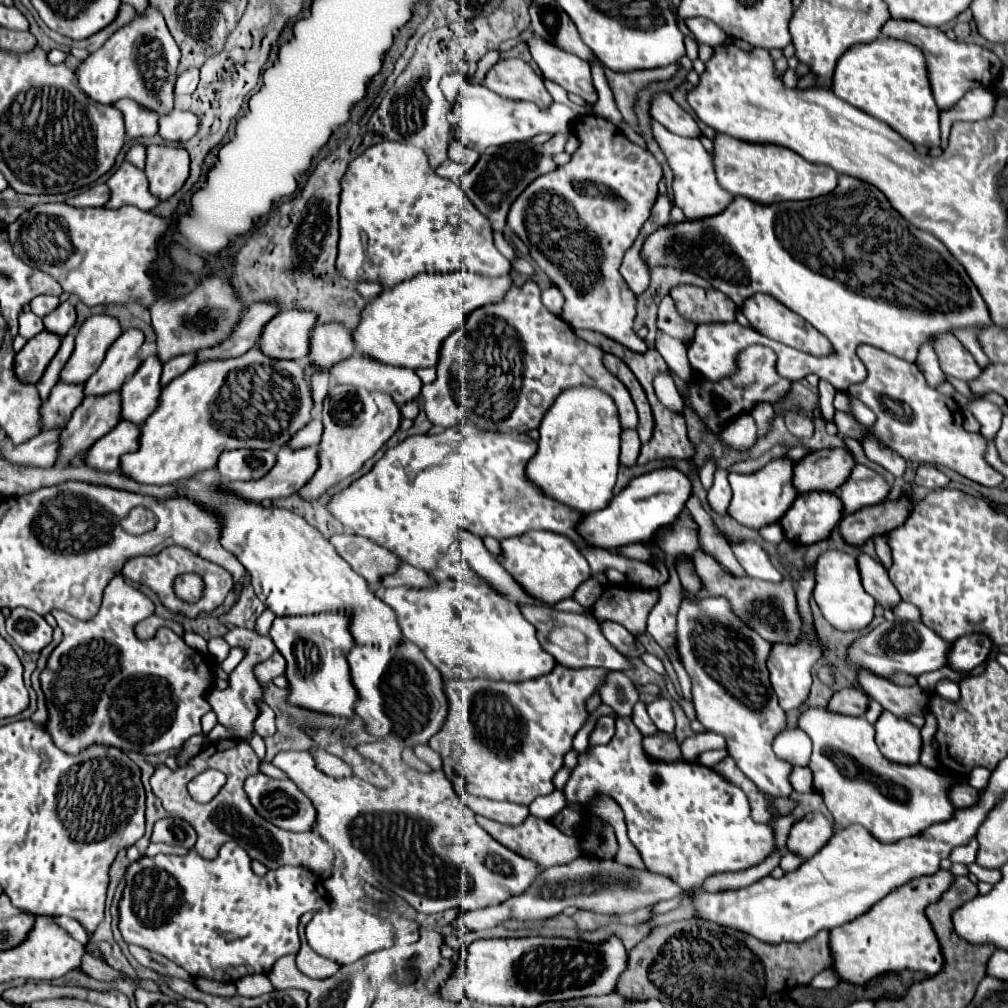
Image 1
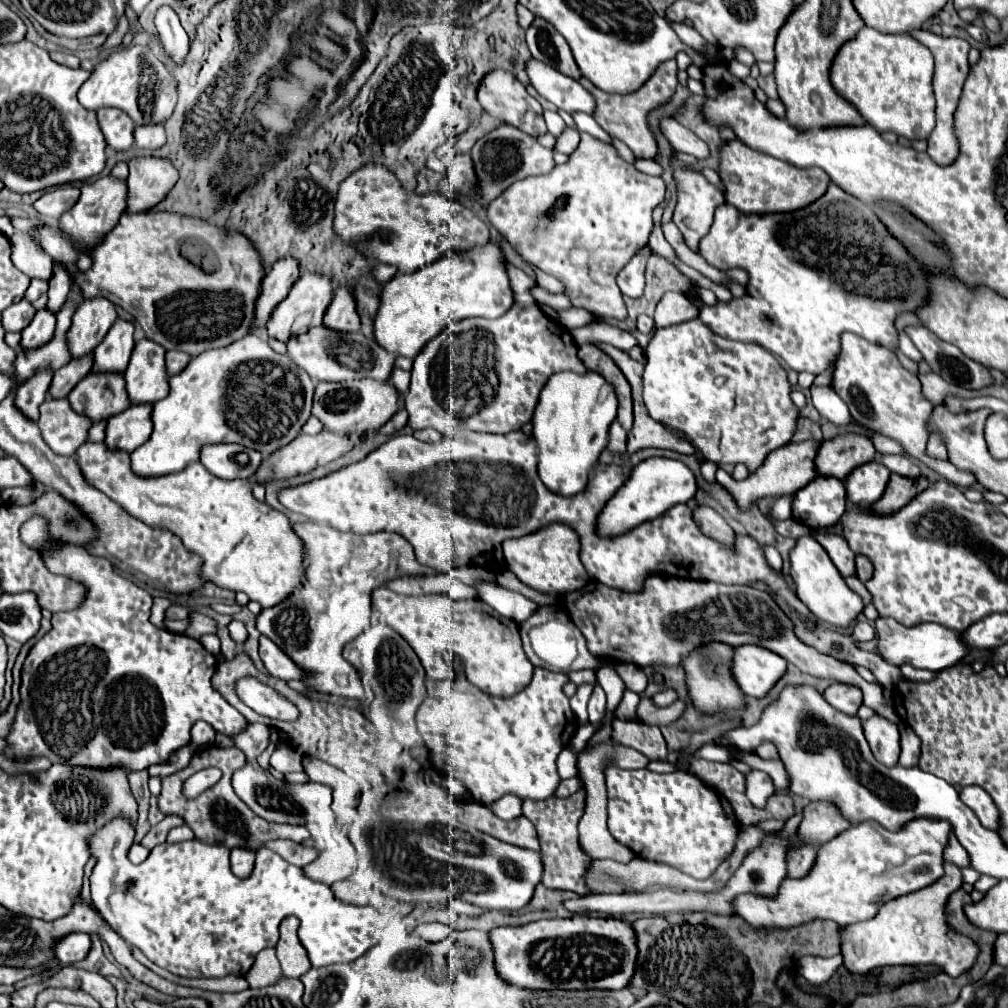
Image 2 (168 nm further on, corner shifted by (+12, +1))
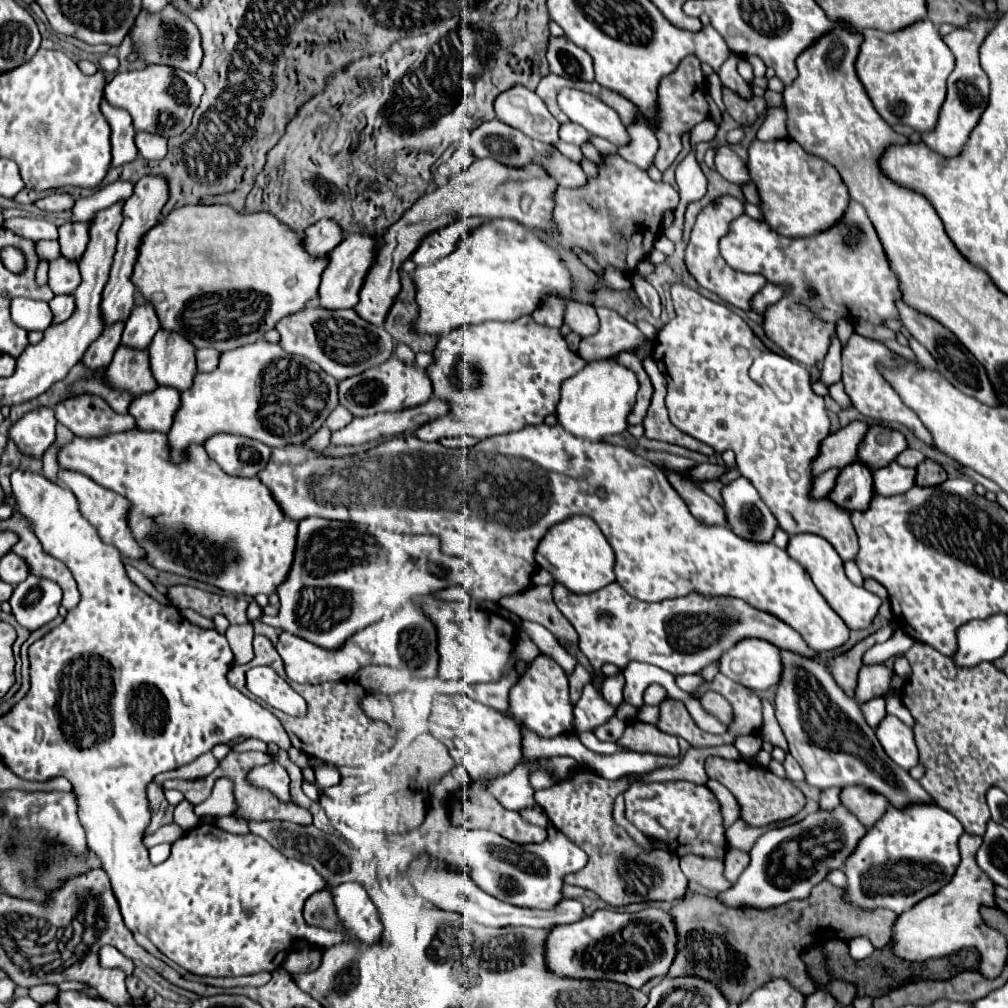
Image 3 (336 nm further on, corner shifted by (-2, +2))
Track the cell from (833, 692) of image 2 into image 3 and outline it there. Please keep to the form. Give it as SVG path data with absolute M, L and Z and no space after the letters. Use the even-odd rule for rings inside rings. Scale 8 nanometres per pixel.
M863 665L859 671L859 683L855 689L855 699L857 703L867 703L875 697L883 697L891 691L889 687L889 679L891 679L893 671L887 669L885 665Z

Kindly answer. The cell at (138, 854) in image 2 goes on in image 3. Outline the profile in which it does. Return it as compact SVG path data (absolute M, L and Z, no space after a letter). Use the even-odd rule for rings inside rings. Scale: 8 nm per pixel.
M161 843L161 845L155 845L155 847L151 847L149 849L149 859L151 859L151 863L163 863L167 857L169 857L169 849L171 849L171 845L169 843Z

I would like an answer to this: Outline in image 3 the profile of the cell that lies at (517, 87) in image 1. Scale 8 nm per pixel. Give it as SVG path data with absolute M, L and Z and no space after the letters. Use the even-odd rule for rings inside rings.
M513 85L495 99L497 119L523 131L527 137L555 145L559 141L559 121L549 113L539 95L523 85Z

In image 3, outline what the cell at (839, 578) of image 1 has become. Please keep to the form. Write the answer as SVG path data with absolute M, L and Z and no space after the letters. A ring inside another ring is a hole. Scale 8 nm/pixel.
M811 533L795 535L795 537L789 539L787 553L789 553L789 557L793 557L797 563L803 565L803 569L809 573L811 581L815 583L815 587L819 589L819 593L823 595L823 599L845 621L845 625L849 629L865 629L865 627L871 625L873 617L879 611L881 599L877 595L869 593L867 589L853 585L847 579L847 575L843 571L843 561L839 559L839 555L835 555L835 549L825 539L819 539L815 535L811 535Z

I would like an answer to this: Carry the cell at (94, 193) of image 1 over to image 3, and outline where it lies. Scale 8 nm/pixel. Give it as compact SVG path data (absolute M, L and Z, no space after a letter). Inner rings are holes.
M51 193L39 199L35 205L45 211L71 211L75 205L75 197L71 193Z

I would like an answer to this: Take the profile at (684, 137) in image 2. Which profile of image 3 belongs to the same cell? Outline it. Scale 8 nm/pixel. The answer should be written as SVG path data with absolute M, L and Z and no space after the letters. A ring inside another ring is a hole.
M723 145L723 147L717 147L717 153L715 153L715 169L729 181L733 183L745 183L749 181L749 173L747 173L747 167L745 163L739 159L739 155L729 147L729 145Z

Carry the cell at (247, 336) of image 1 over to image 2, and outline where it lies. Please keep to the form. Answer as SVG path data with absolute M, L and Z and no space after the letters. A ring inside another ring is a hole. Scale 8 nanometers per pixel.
M293 256L281 258L267 270L261 284L261 294L257 298L255 328L261 328L269 320L275 306L289 294L291 286L297 282L299 276L301 276L301 270L297 260L293 260Z

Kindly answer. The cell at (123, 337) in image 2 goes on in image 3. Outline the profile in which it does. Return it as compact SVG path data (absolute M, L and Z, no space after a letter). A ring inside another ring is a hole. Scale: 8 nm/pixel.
M151 305L135 307L131 311L131 317L125 323L121 345L131 349L147 349L153 335L159 331L159 321Z

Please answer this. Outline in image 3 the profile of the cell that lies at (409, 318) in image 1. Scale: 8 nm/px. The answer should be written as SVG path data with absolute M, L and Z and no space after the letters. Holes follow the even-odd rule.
M493 219L479 229L467 233L457 249L445 259L417 267L413 273L415 283L415 301L419 303L419 315L413 323L417 335L443 335L465 323L483 323L483 321L515 321L521 315L529 315L541 303L543 295L559 293L569 299L569 273L559 259L559 255L535 233L527 231L521 223L509 219Z

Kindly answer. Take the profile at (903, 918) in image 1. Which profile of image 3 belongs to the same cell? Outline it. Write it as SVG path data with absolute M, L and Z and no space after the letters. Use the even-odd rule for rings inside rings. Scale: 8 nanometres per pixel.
M963 833L959 839L961 849L961 865L953 875L951 883L943 887L939 893L929 895L909 911L901 913L893 925L891 935L891 951L895 957L905 961L927 961L933 957L949 957L959 949L977 949L981 955L979 973L987 979L995 979L1001 975L1005 959L1007 959L1007 941L999 931L989 929L981 915L979 905L995 905L993 903L993 883L979 865L975 863L975 853L981 845L979 835Z

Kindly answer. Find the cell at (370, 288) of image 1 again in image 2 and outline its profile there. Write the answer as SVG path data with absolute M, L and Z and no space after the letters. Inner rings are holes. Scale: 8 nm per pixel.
M377 264L375 270L373 270L373 274L379 282L389 282L395 276L395 272L397 272L397 268L393 268L391 264L389 266L387 264Z

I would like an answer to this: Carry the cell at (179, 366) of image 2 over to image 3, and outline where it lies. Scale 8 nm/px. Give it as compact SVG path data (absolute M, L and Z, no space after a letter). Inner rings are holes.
M197 349L195 357L197 357L197 371L213 371L219 363L219 353L211 349Z

